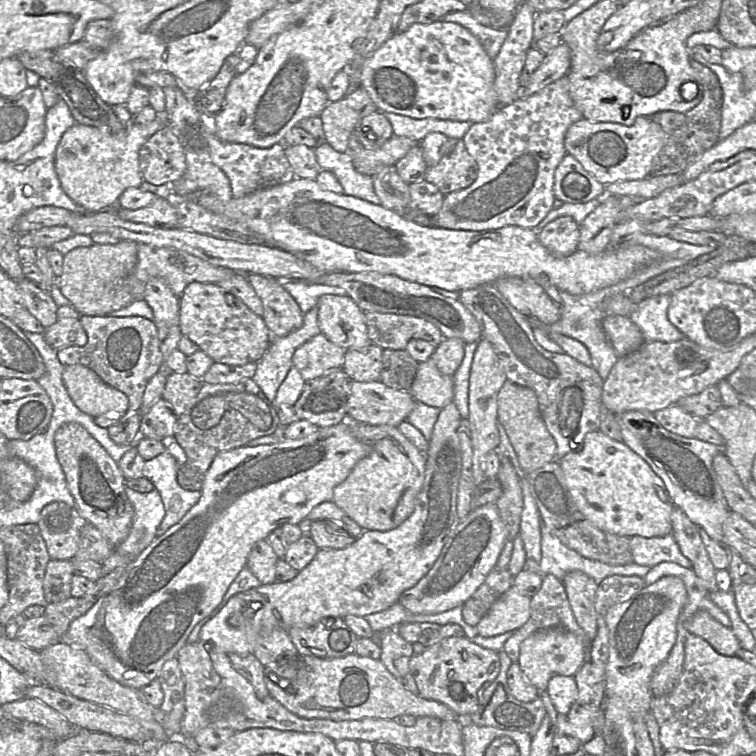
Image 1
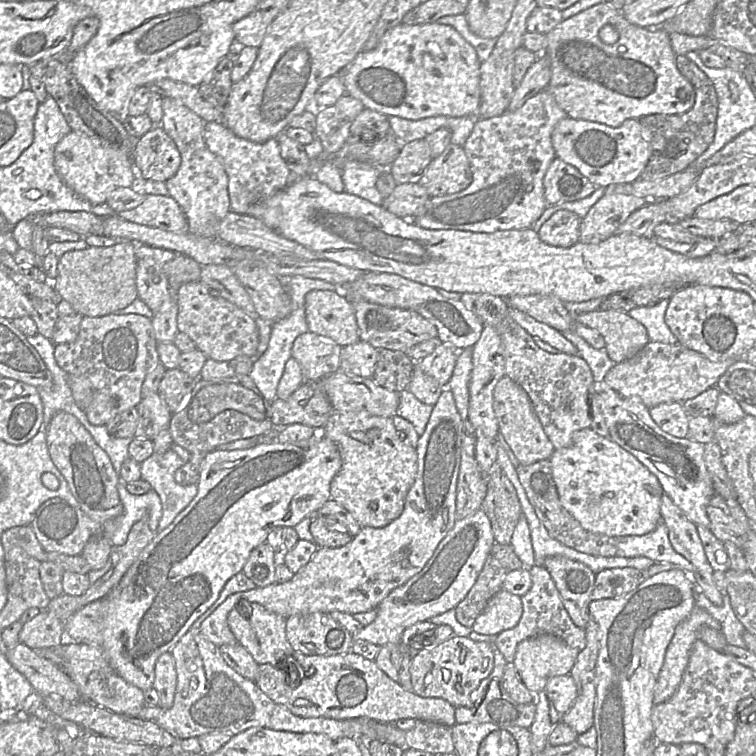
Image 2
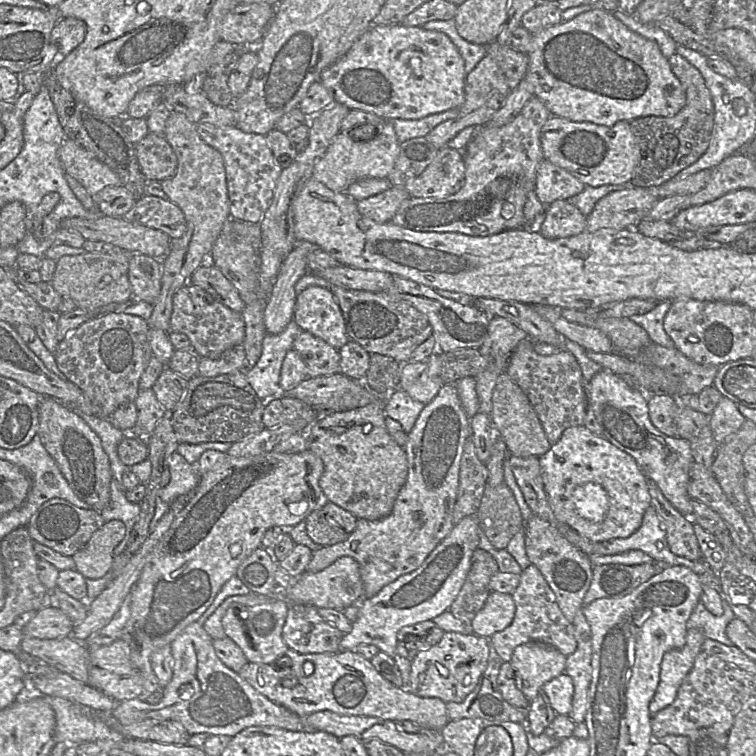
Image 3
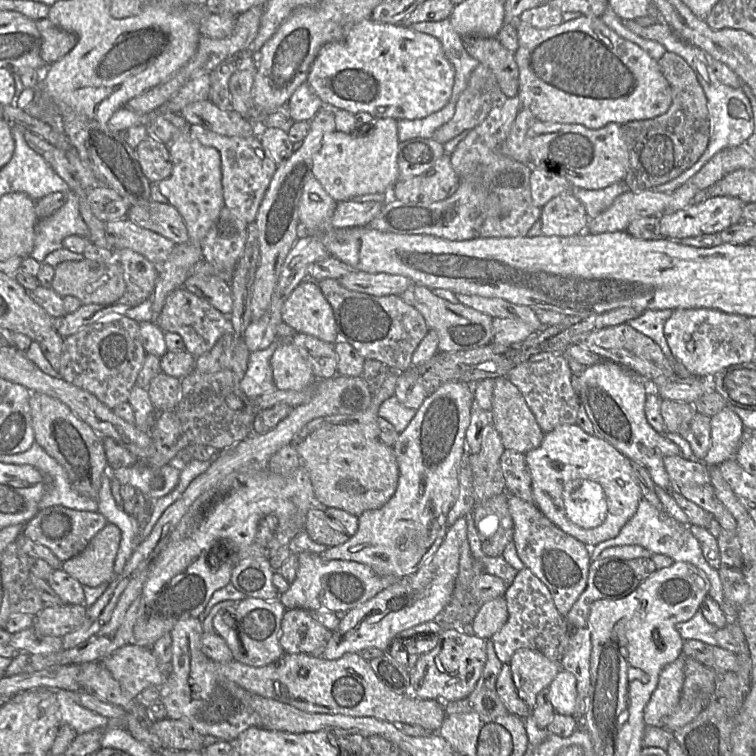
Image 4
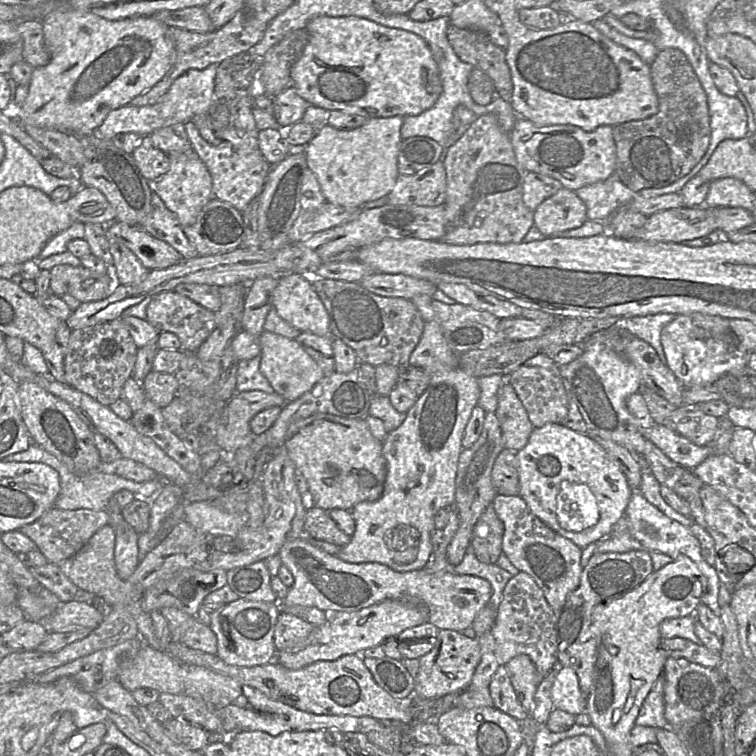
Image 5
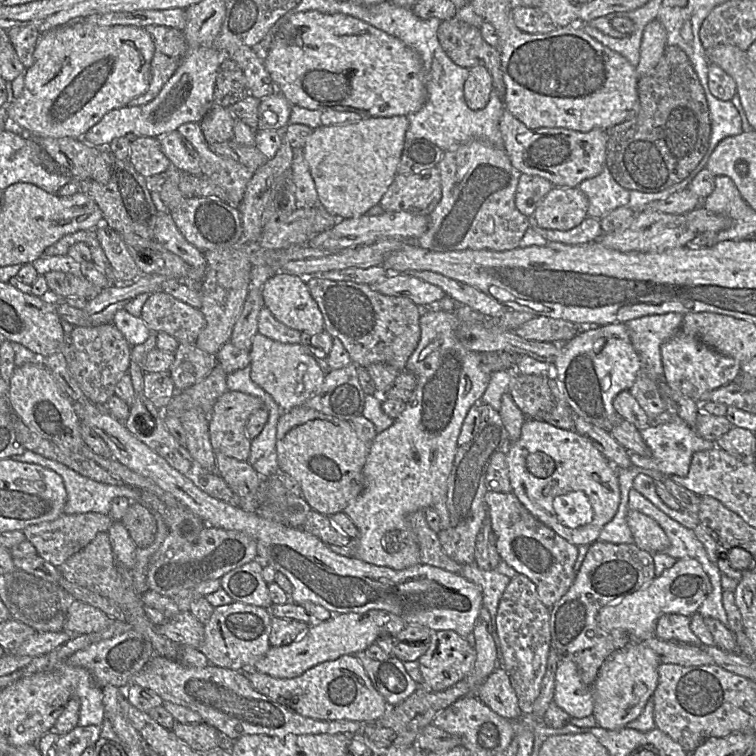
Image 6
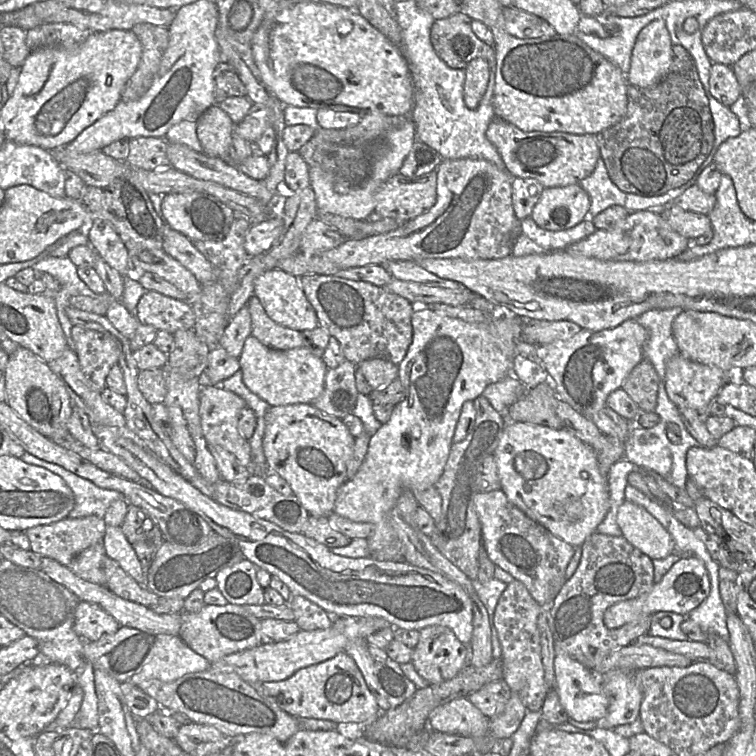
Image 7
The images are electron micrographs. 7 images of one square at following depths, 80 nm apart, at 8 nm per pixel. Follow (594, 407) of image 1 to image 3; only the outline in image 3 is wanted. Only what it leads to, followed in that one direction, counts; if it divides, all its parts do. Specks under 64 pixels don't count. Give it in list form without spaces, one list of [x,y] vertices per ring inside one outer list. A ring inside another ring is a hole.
[[[531,338],[523,339],[513,350],[506,374],[518,384],[527,395],[534,408],[550,444],[556,443],[563,432],[573,426],[583,426],[586,415],[586,384],[581,367],[575,356],[569,351],[561,349],[557,354],[550,356],[539,355],[534,348],[535,341]]]

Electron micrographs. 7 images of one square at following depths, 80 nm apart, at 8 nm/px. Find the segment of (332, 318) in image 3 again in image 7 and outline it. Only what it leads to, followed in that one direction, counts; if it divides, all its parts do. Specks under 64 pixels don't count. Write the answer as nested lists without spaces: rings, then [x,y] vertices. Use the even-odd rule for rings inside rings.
[[[280,269],[268,270],[254,280],[254,296],[259,299],[267,315],[277,324],[296,330],[313,330],[319,326],[316,312],[306,298],[299,278]]]

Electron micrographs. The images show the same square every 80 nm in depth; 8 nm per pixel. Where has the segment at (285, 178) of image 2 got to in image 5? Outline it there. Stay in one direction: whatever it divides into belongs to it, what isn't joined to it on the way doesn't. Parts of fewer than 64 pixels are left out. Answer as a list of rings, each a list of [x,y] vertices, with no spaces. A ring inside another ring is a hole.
[[[187,121],[184,126],[194,151],[211,175],[213,196],[242,212],[262,192],[272,165],[259,149],[253,152],[242,152],[227,142],[213,146],[201,136],[194,122]]]

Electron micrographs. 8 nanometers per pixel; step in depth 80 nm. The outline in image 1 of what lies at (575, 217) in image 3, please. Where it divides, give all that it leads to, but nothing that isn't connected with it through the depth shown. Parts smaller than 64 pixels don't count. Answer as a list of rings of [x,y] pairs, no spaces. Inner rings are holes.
[[[561,216],[549,222],[537,233],[539,242],[558,256],[569,256],[578,247],[580,226],[570,216]]]

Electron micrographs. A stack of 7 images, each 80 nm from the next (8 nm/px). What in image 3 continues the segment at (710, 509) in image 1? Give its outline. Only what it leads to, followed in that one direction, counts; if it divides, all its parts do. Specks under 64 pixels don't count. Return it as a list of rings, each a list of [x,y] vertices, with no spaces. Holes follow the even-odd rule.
[[[602,369],[586,384],[586,407],[593,410],[602,435],[631,455],[645,476],[657,484],[670,503],[692,520],[692,498],[687,488],[690,467],[695,461],[690,442],[679,437],[669,437],[652,424],[646,395],[630,386],[619,375]]]

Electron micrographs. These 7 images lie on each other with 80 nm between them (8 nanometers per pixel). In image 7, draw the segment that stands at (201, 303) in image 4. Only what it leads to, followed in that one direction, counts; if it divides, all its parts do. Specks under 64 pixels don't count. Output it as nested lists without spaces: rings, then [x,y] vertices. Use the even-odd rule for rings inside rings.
[[[146,291],[140,298],[135,317],[158,331],[174,334],[177,330],[194,329],[195,314],[189,301],[181,301],[156,291]]]

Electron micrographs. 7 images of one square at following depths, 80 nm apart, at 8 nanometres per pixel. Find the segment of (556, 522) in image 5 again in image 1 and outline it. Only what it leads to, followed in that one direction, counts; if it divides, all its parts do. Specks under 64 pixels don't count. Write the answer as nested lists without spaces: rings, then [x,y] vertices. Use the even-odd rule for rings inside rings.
[[[592,431],[586,434],[580,450],[566,454],[558,462],[575,504],[598,529],[627,537],[672,533],[671,513],[675,505],[663,480],[623,441]]]

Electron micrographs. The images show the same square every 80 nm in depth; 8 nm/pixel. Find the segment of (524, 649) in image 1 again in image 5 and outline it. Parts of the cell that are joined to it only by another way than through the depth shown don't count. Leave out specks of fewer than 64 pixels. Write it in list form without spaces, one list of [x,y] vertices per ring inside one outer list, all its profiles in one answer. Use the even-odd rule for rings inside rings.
[[[525,654],[513,657],[505,666],[519,702],[528,715],[532,716],[534,696],[543,679],[542,676],[539,675],[531,658]]]

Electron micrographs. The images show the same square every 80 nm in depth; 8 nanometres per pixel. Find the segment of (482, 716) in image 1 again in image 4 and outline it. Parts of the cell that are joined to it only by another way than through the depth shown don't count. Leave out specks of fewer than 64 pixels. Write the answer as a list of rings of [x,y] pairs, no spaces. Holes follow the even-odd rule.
[[[491,639],[486,640],[486,662],[474,690],[461,700],[445,702],[446,715],[477,713],[499,717],[510,714],[496,692],[496,680],[502,665]]]

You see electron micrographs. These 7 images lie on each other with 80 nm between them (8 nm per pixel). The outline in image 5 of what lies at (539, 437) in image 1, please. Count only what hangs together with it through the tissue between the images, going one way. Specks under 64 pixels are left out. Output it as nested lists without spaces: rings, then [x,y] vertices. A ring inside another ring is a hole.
[[[509,382],[499,388],[497,398],[495,414],[502,431],[504,447],[519,451],[527,444],[534,426]]]

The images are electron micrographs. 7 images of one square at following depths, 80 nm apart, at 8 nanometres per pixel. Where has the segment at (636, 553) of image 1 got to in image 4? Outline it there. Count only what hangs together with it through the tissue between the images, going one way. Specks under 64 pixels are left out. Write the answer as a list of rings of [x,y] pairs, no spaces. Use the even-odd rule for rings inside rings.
[[[642,498],[639,502],[636,513],[623,526],[619,534],[611,539],[600,542],[591,547],[591,557],[599,558],[599,554],[608,547],[622,545],[639,545],[653,554],[663,554],[673,559],[674,562],[687,562],[703,571],[708,577],[710,588],[708,596],[715,600],[722,608],[724,605],[724,594],[718,571],[711,567],[703,556],[699,541],[689,531],[688,526],[680,523],[666,511],[660,511]]]

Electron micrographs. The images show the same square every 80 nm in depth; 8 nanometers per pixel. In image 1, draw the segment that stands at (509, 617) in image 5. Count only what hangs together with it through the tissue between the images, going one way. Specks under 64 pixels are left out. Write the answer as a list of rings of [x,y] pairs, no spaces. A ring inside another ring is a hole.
[[[552,574],[543,575],[540,590],[530,599],[528,621],[517,629],[503,646],[503,650],[513,663],[516,663],[519,659],[520,644],[534,632],[543,629],[564,629],[578,636],[584,642],[585,648],[591,644],[591,640],[589,640],[585,631],[576,622],[562,581]]]

